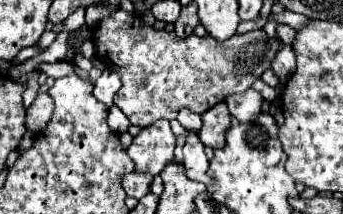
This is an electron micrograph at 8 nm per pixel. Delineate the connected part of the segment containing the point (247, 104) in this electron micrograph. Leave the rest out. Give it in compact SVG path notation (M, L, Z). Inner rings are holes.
M247 89L243 93L229 95L225 99L225 103L229 107L229 113L233 117L237 117L241 123L249 123L249 121L257 119L257 115L261 111L261 101L263 101L263 97L255 89Z

